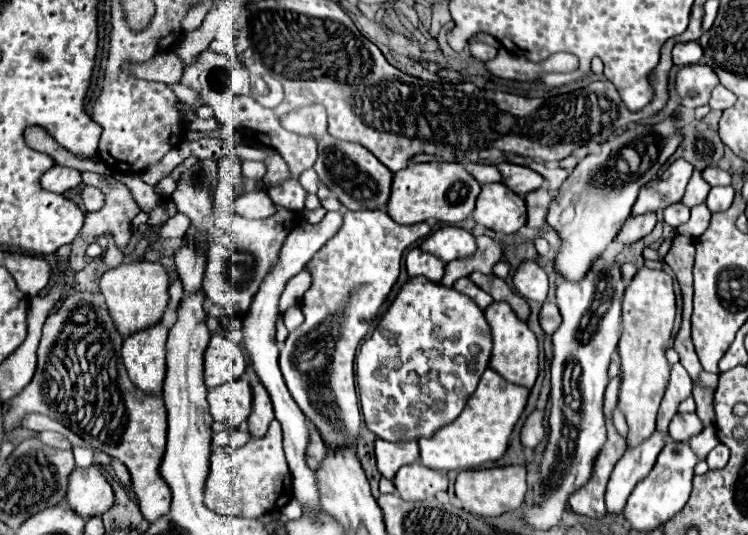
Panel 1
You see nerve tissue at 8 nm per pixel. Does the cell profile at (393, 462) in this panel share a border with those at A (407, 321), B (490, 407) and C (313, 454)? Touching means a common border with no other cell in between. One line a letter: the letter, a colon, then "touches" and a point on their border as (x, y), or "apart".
A: touches (397, 441)
B: touches (419, 450)
C: apart

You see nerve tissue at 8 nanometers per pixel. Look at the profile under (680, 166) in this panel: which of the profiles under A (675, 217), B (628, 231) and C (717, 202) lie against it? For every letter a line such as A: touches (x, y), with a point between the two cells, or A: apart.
A: touches (669, 205)
B: touches (646, 211)
C: apart

